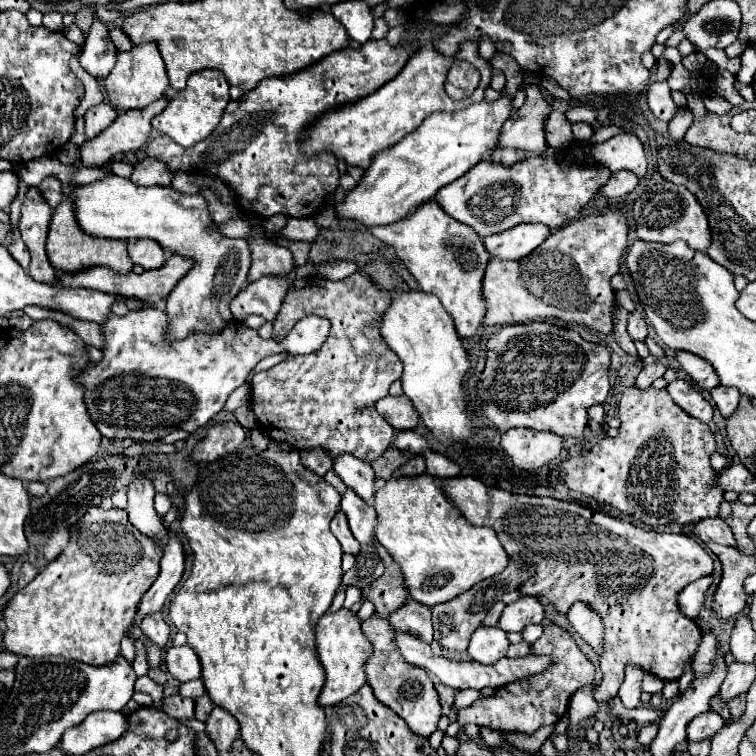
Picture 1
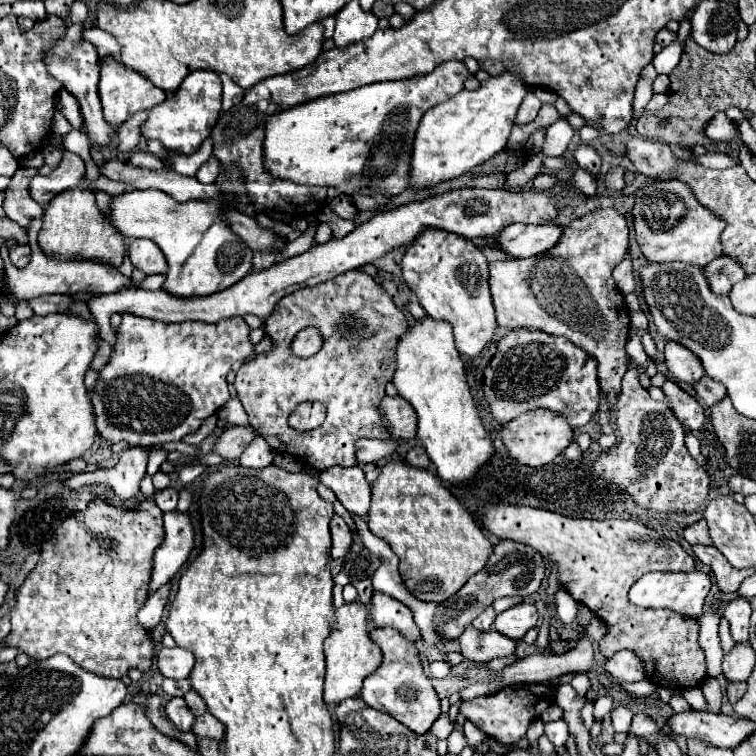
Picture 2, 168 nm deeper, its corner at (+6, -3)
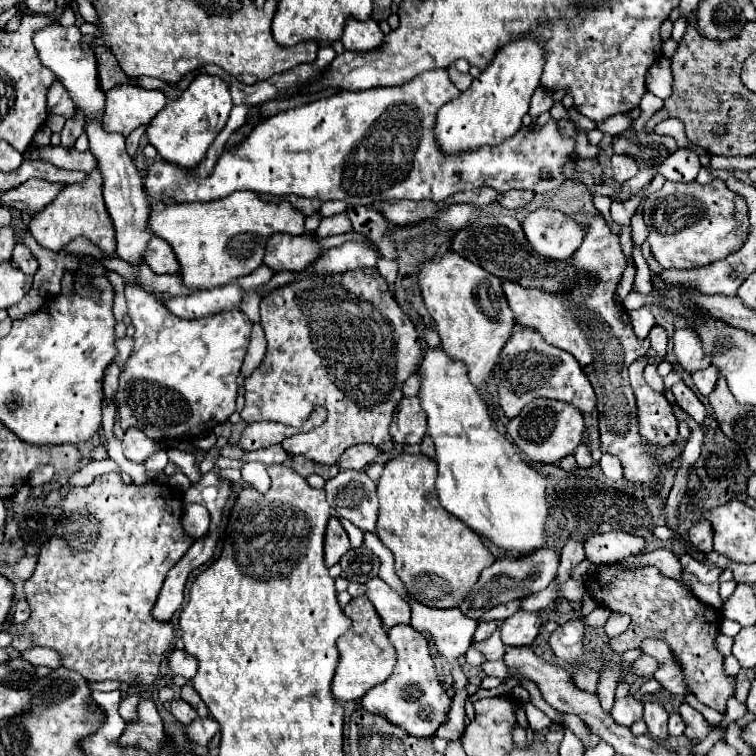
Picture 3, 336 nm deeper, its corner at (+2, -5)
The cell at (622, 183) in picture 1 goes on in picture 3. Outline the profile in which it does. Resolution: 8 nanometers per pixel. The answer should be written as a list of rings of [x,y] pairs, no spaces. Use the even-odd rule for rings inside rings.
[[[613,155],[611,163],[613,163],[613,177],[619,183],[625,183],[639,171],[639,165],[637,165],[637,161],[633,161],[631,155]]]

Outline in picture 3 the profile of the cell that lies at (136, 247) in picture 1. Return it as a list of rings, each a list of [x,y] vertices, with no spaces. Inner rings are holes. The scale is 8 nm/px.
[[[153,237],[149,241],[147,253],[145,253],[145,263],[155,271],[155,273],[179,273],[179,261],[177,255],[173,253],[171,245],[163,241],[161,237]]]

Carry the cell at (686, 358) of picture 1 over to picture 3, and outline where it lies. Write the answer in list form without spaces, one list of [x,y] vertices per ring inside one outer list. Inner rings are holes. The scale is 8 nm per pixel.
[[[677,327],[673,335],[673,351],[679,365],[689,373],[711,365],[711,359],[703,351],[701,337],[697,335],[697,331],[693,331],[693,327]]]

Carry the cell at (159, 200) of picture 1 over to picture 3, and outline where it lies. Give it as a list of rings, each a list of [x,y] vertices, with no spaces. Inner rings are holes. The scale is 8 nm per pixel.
[[[235,191],[211,203],[155,205],[151,207],[149,229],[173,247],[185,285],[191,289],[211,289],[255,271],[273,233],[303,235],[305,215],[289,201],[263,201],[253,191]]]

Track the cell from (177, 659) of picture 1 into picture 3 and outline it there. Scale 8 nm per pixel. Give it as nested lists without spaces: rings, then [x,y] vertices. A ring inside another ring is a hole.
[[[175,649],[169,655],[169,667],[171,667],[171,671],[175,675],[181,675],[187,681],[191,681],[195,677],[195,673],[197,673],[197,659],[191,657],[187,651]]]

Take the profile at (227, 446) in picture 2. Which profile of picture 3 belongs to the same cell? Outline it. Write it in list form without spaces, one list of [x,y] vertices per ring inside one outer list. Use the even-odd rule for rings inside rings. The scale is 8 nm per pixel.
[[[311,417],[301,429],[295,429],[295,427],[289,427],[289,425],[283,425],[283,423],[275,423],[275,421],[257,421],[257,423],[251,423],[243,431],[239,447],[245,449],[245,451],[257,451],[257,449],[263,449],[263,447],[271,447],[271,445],[277,445],[283,439],[293,437],[301,431],[309,431],[315,425],[317,425],[315,417]]]

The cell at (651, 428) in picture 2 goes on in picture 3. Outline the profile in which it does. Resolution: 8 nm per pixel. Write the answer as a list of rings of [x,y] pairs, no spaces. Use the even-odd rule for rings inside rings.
[[[639,357],[629,367],[629,379],[639,407],[639,431],[645,439],[649,439],[651,445],[671,445],[679,435],[677,419],[665,395],[653,391],[643,379],[645,365],[647,357]]]

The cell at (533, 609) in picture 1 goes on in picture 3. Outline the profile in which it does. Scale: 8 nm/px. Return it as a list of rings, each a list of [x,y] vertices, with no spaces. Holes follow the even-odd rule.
[[[521,609],[503,621],[501,625],[503,643],[507,647],[529,647],[539,635],[539,629],[541,629],[539,613],[527,613]]]

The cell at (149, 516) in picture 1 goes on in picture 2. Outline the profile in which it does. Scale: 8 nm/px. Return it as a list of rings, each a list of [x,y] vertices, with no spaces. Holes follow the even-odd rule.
[[[129,447],[121,453],[119,463],[109,469],[75,474],[65,481],[69,489],[78,490],[82,486],[109,485],[123,505],[131,503],[139,495],[139,485],[147,473],[147,449]]]

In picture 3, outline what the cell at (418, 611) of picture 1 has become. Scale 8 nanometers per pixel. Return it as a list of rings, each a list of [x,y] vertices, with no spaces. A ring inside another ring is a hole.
[[[373,577],[367,581],[365,595],[373,603],[373,607],[377,609],[377,613],[387,629],[391,629],[399,623],[411,621],[411,607],[379,577]]]

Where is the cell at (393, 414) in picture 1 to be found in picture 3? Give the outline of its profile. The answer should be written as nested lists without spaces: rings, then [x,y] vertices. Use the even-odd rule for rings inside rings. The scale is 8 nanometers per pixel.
[[[403,397],[397,405],[395,421],[389,432],[395,443],[419,443],[427,431],[427,417],[419,403],[419,397]]]

